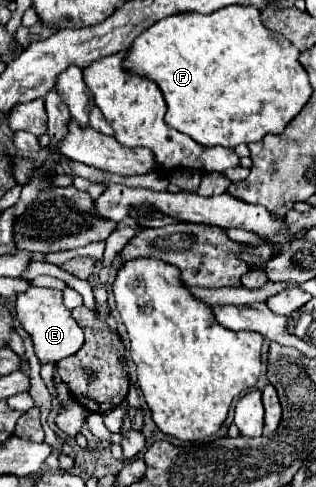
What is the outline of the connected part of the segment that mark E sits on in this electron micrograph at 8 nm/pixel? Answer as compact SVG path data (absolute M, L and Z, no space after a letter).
M28 286L26 292L18 294L16 300L16 318L20 320L22 328L28 330L28 334L34 340L36 356L42 364L46 362L60 362L66 356L72 356L82 344L84 344L84 332L72 318L70 310L62 302L62 292L54 288L38 288Z

